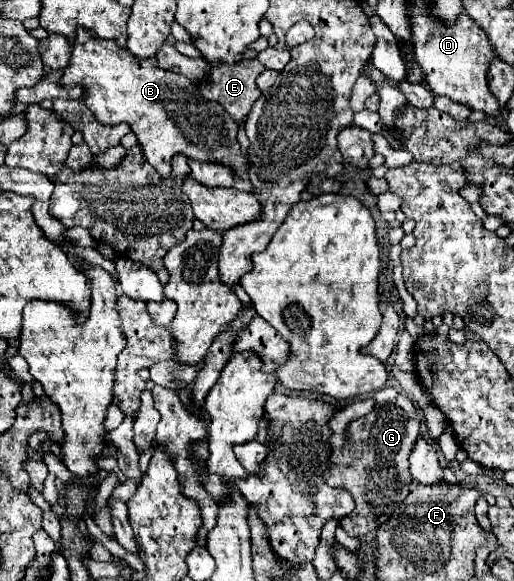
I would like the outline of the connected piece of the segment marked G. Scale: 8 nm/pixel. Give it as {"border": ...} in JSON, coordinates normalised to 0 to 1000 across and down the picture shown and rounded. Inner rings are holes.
{"border":[[[772,685],[757,695],[733,695],[726,709],[679,730],[683,754],[660,781],[644,781],[644,809],[632,816],[640,836],[679,843],[691,861],[691,878],[663,895],[679,923],[733,912],[800,847],[796,781],[819,747],[819,723],[823,709],[796,685]]]}

